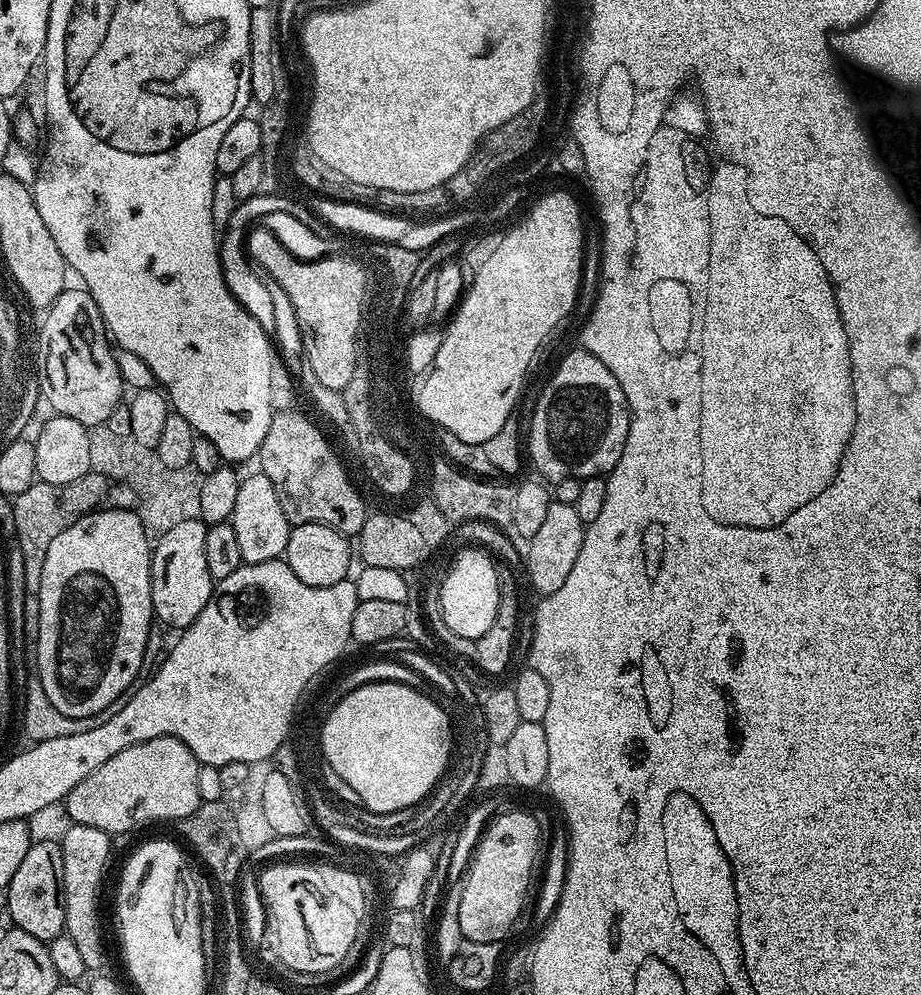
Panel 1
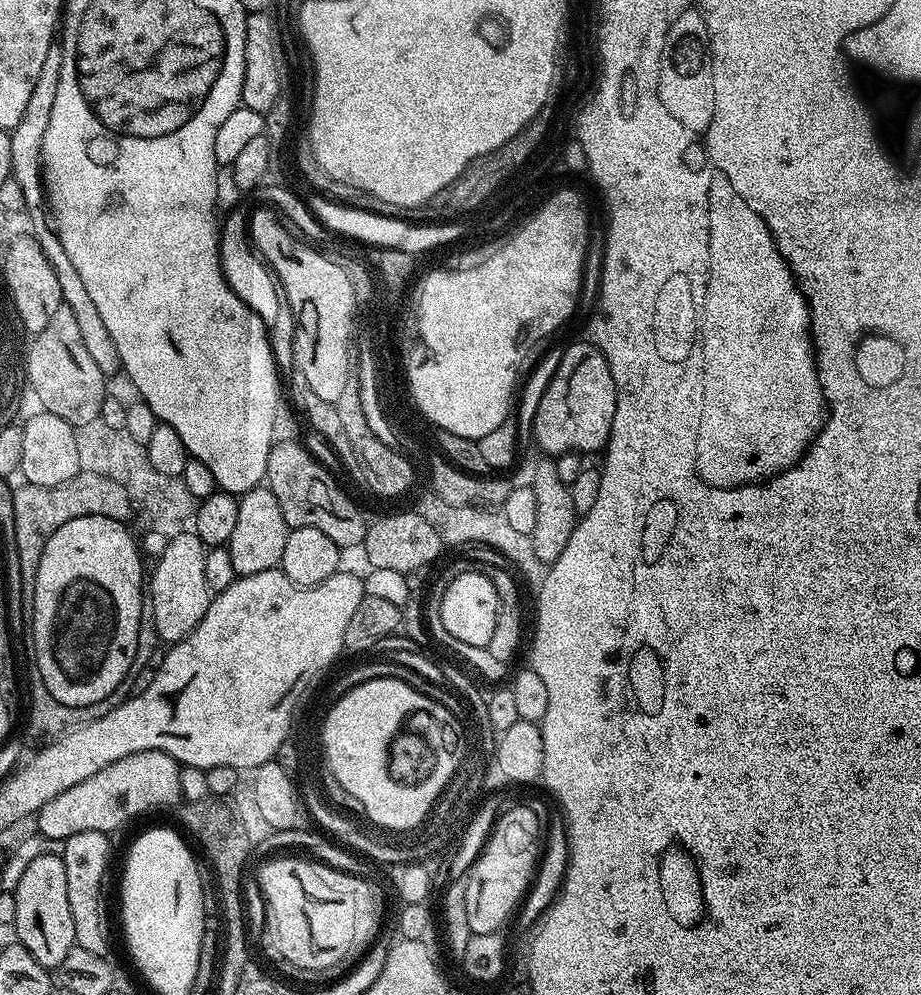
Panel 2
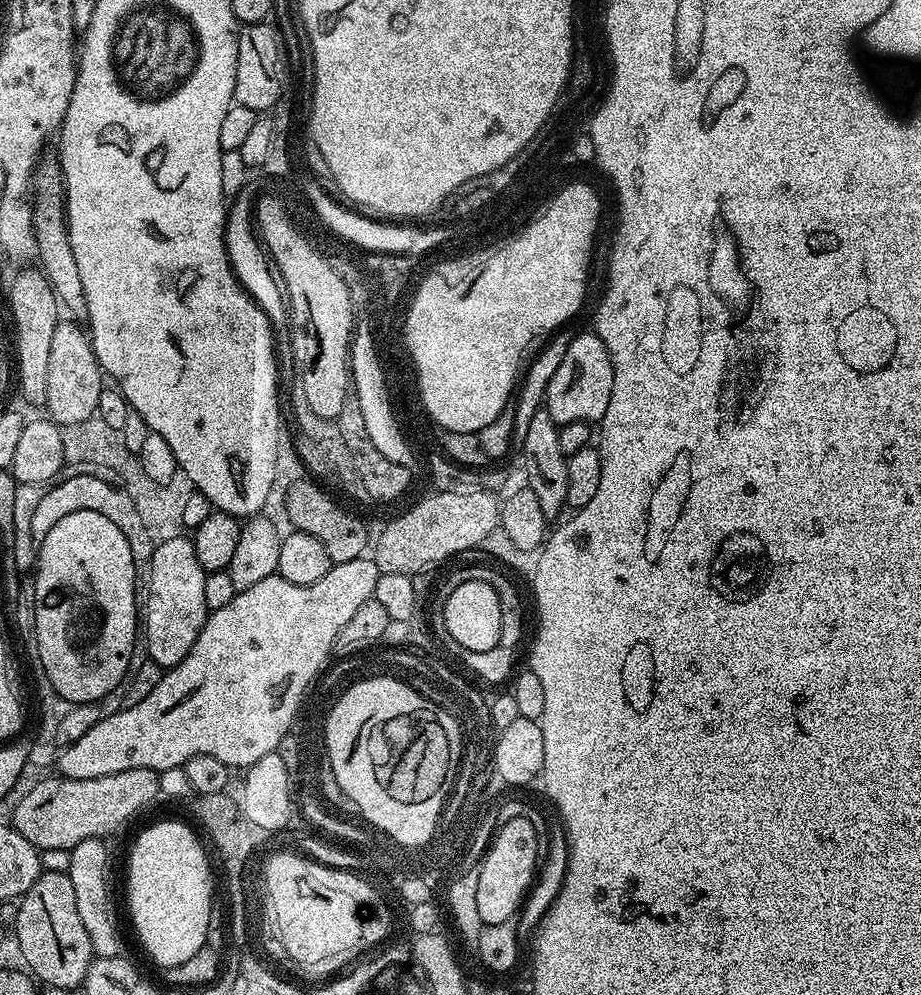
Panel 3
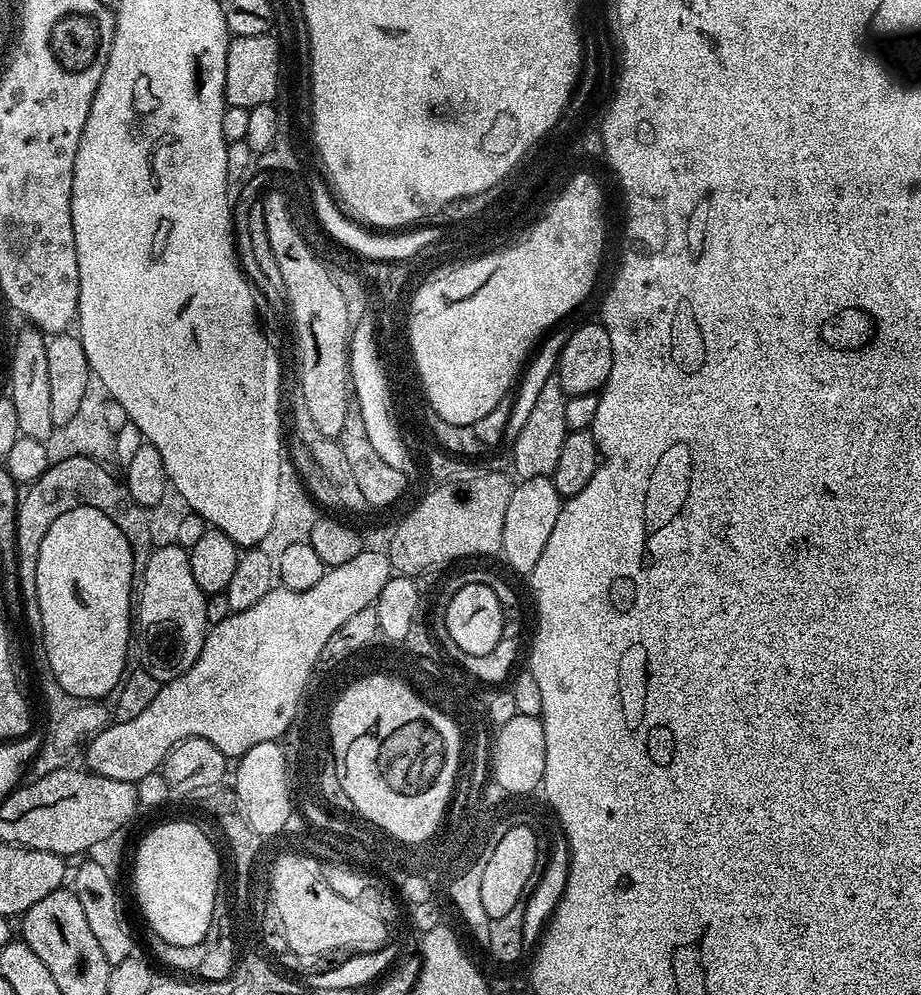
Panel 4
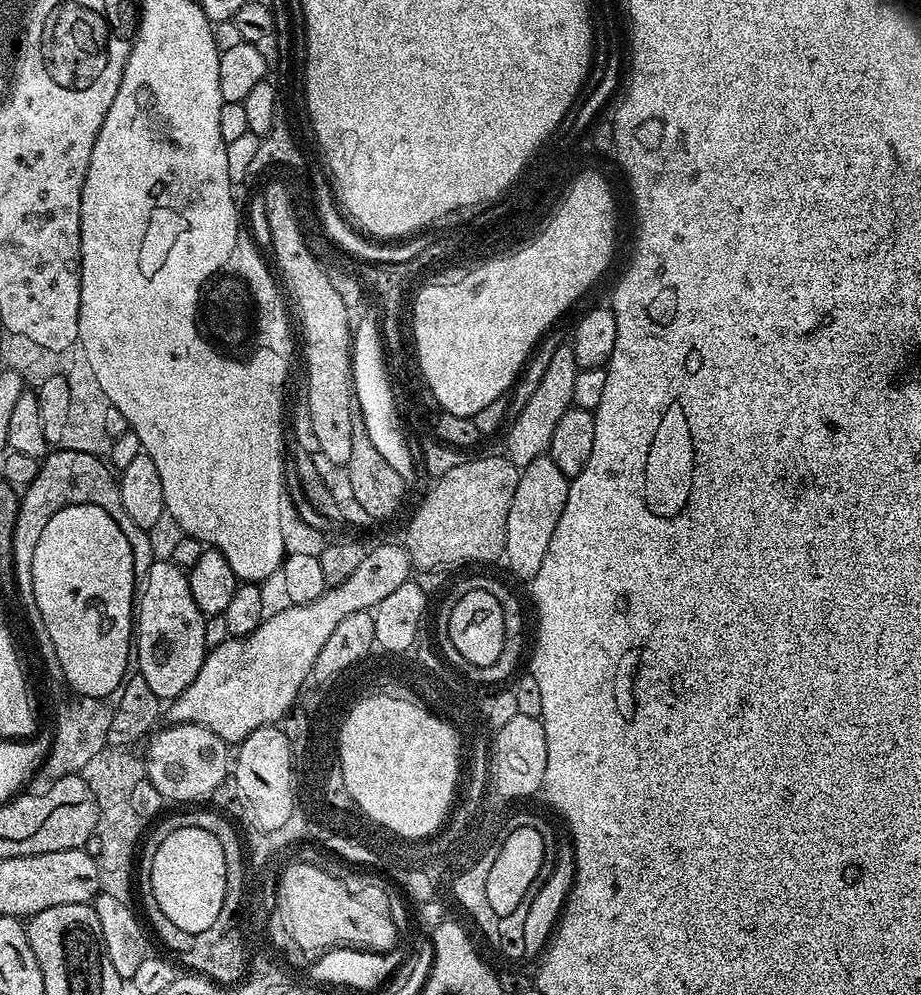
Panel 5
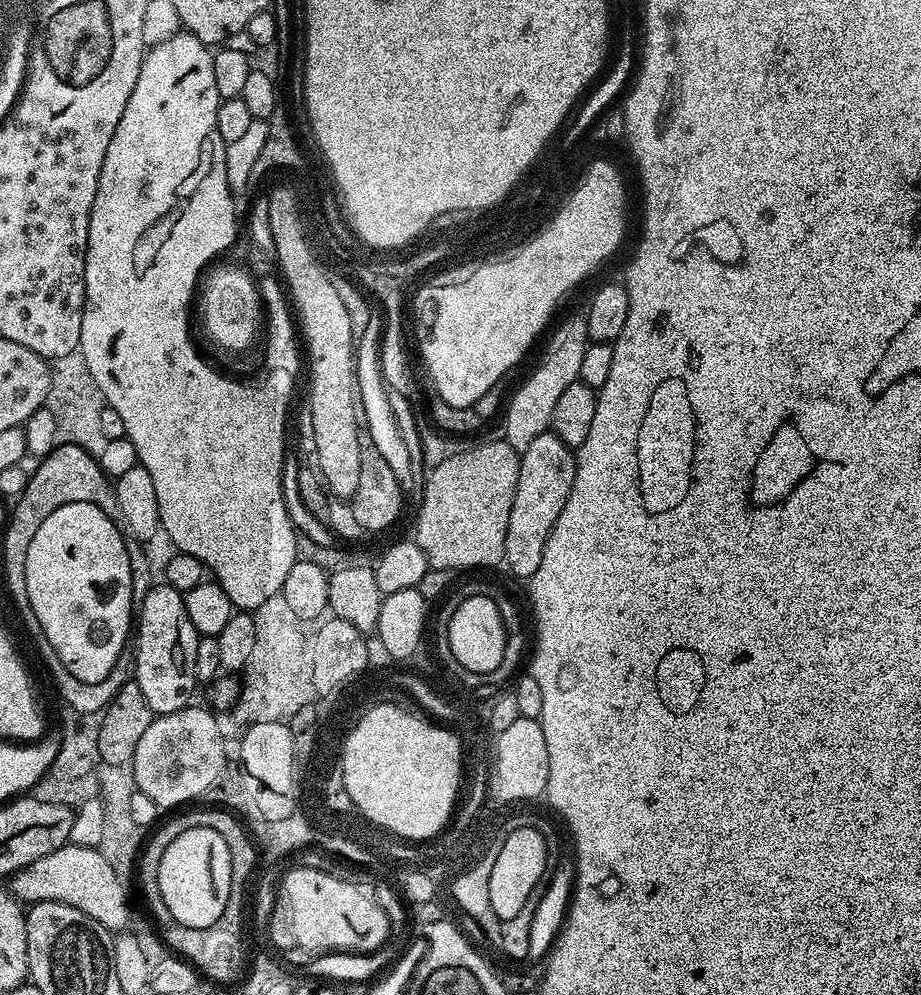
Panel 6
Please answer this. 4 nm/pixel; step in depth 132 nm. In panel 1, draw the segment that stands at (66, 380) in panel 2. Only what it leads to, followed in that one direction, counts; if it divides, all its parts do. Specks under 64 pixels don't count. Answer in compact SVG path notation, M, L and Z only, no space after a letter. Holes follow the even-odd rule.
M83 286L65 287L62 294L43 313L44 325L40 328L40 352L44 355L44 370L42 369L42 396L52 407L57 416L74 418L74 422L82 422L85 428L91 430L107 425L110 410L114 410L122 402L120 396L126 392L122 374L118 370L116 352L110 343L110 337L104 326L104 319L94 302L94 298Z

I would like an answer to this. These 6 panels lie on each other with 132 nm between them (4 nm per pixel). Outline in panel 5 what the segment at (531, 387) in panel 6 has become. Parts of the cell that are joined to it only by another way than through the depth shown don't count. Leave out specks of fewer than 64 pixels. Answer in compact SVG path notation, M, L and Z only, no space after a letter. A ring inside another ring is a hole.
M564 342L552 352L536 389L528 396L528 401L520 408L516 417L511 417L507 425L508 449L506 455L517 468L526 467L534 458L545 455L550 446L550 438L554 438L554 426L558 426L558 420L562 414L566 414L568 408L573 407L574 378L580 373L581 367L574 358L574 350L571 343Z

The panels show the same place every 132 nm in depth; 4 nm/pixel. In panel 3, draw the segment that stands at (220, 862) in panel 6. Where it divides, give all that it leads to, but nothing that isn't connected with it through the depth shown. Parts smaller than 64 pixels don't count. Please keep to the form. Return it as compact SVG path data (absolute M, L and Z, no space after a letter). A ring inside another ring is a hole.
M154 822L136 840L132 853L128 856L128 912L132 915L132 924L136 927L136 936L148 956L164 970L182 966L182 962L190 962L198 950L202 950L202 942L210 939L211 902L213 899L214 868L208 865L208 856L200 845L200 840L180 822L176 826L164 826Z

